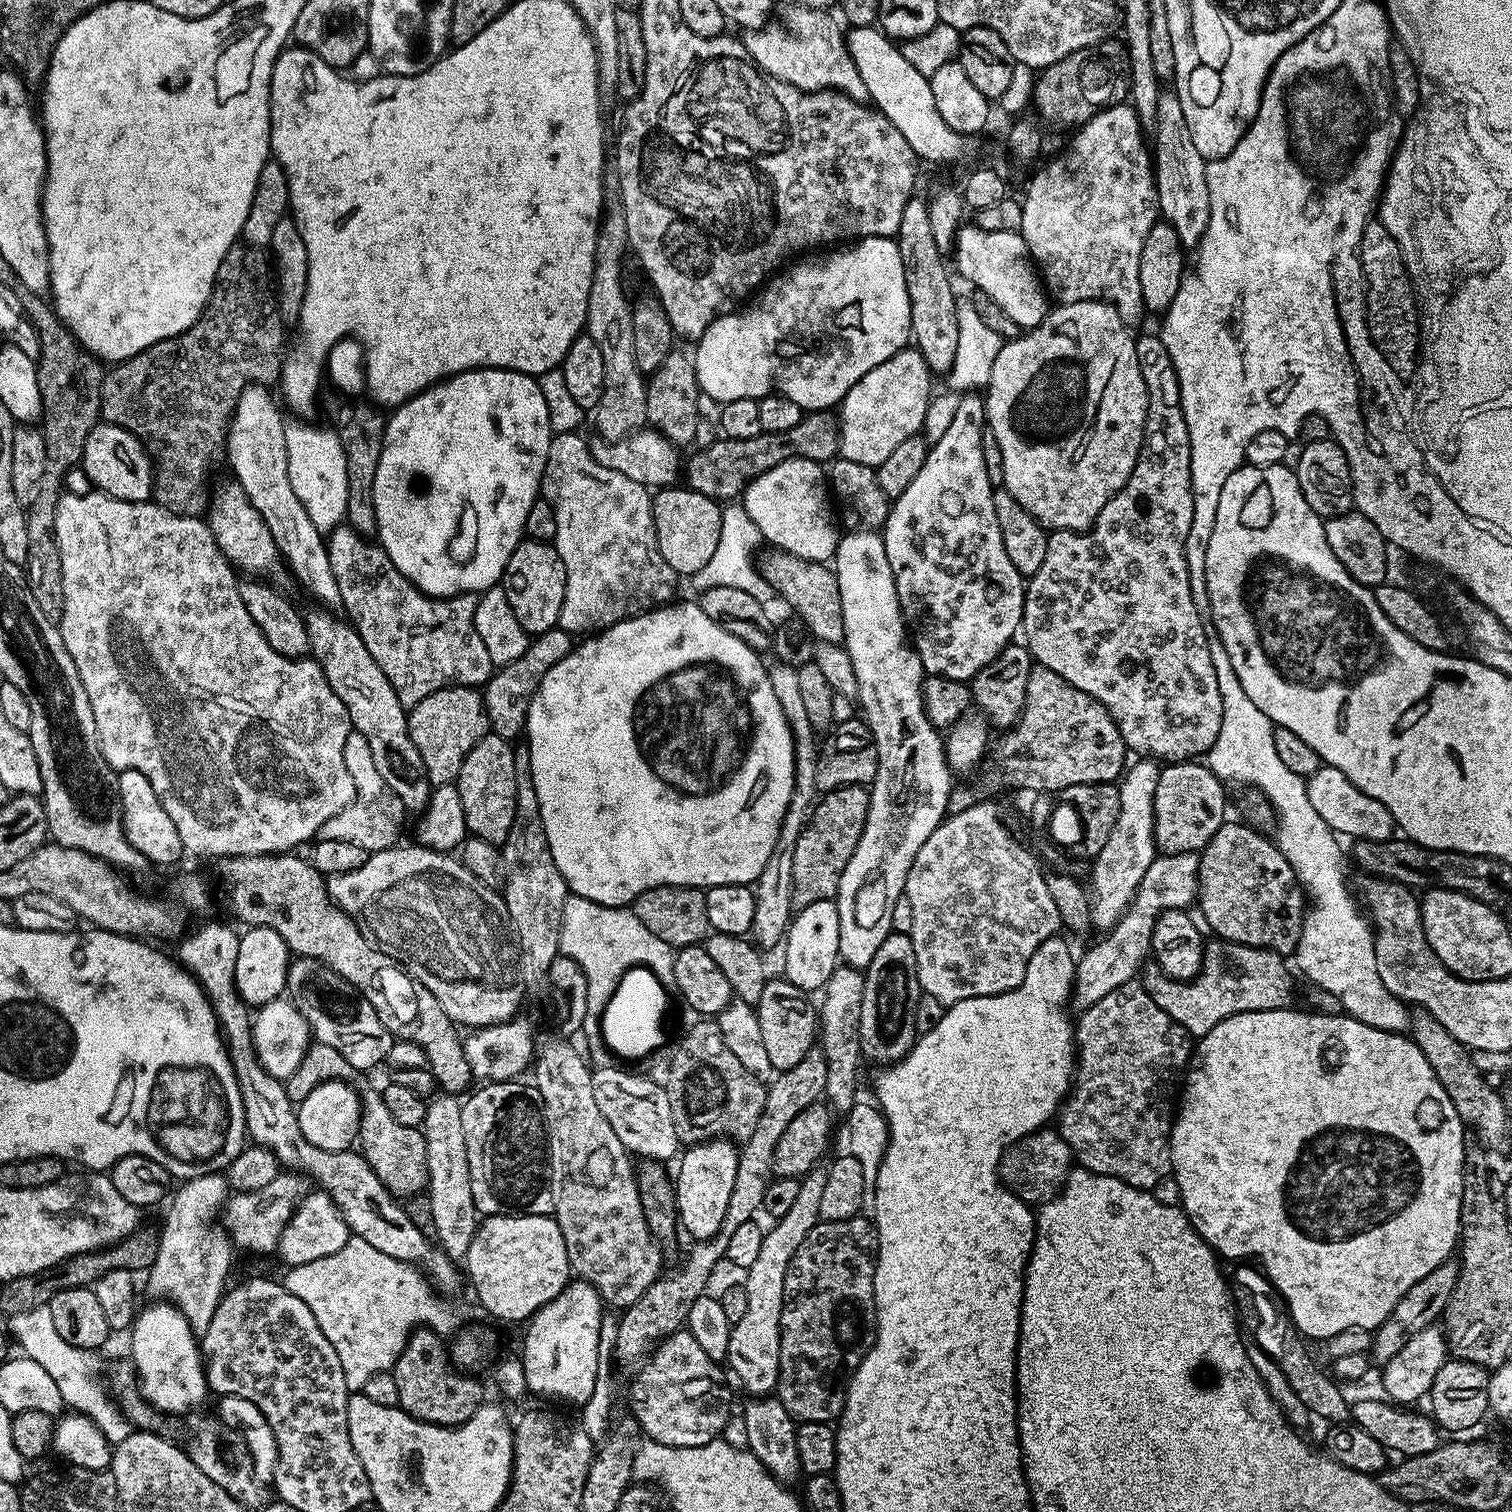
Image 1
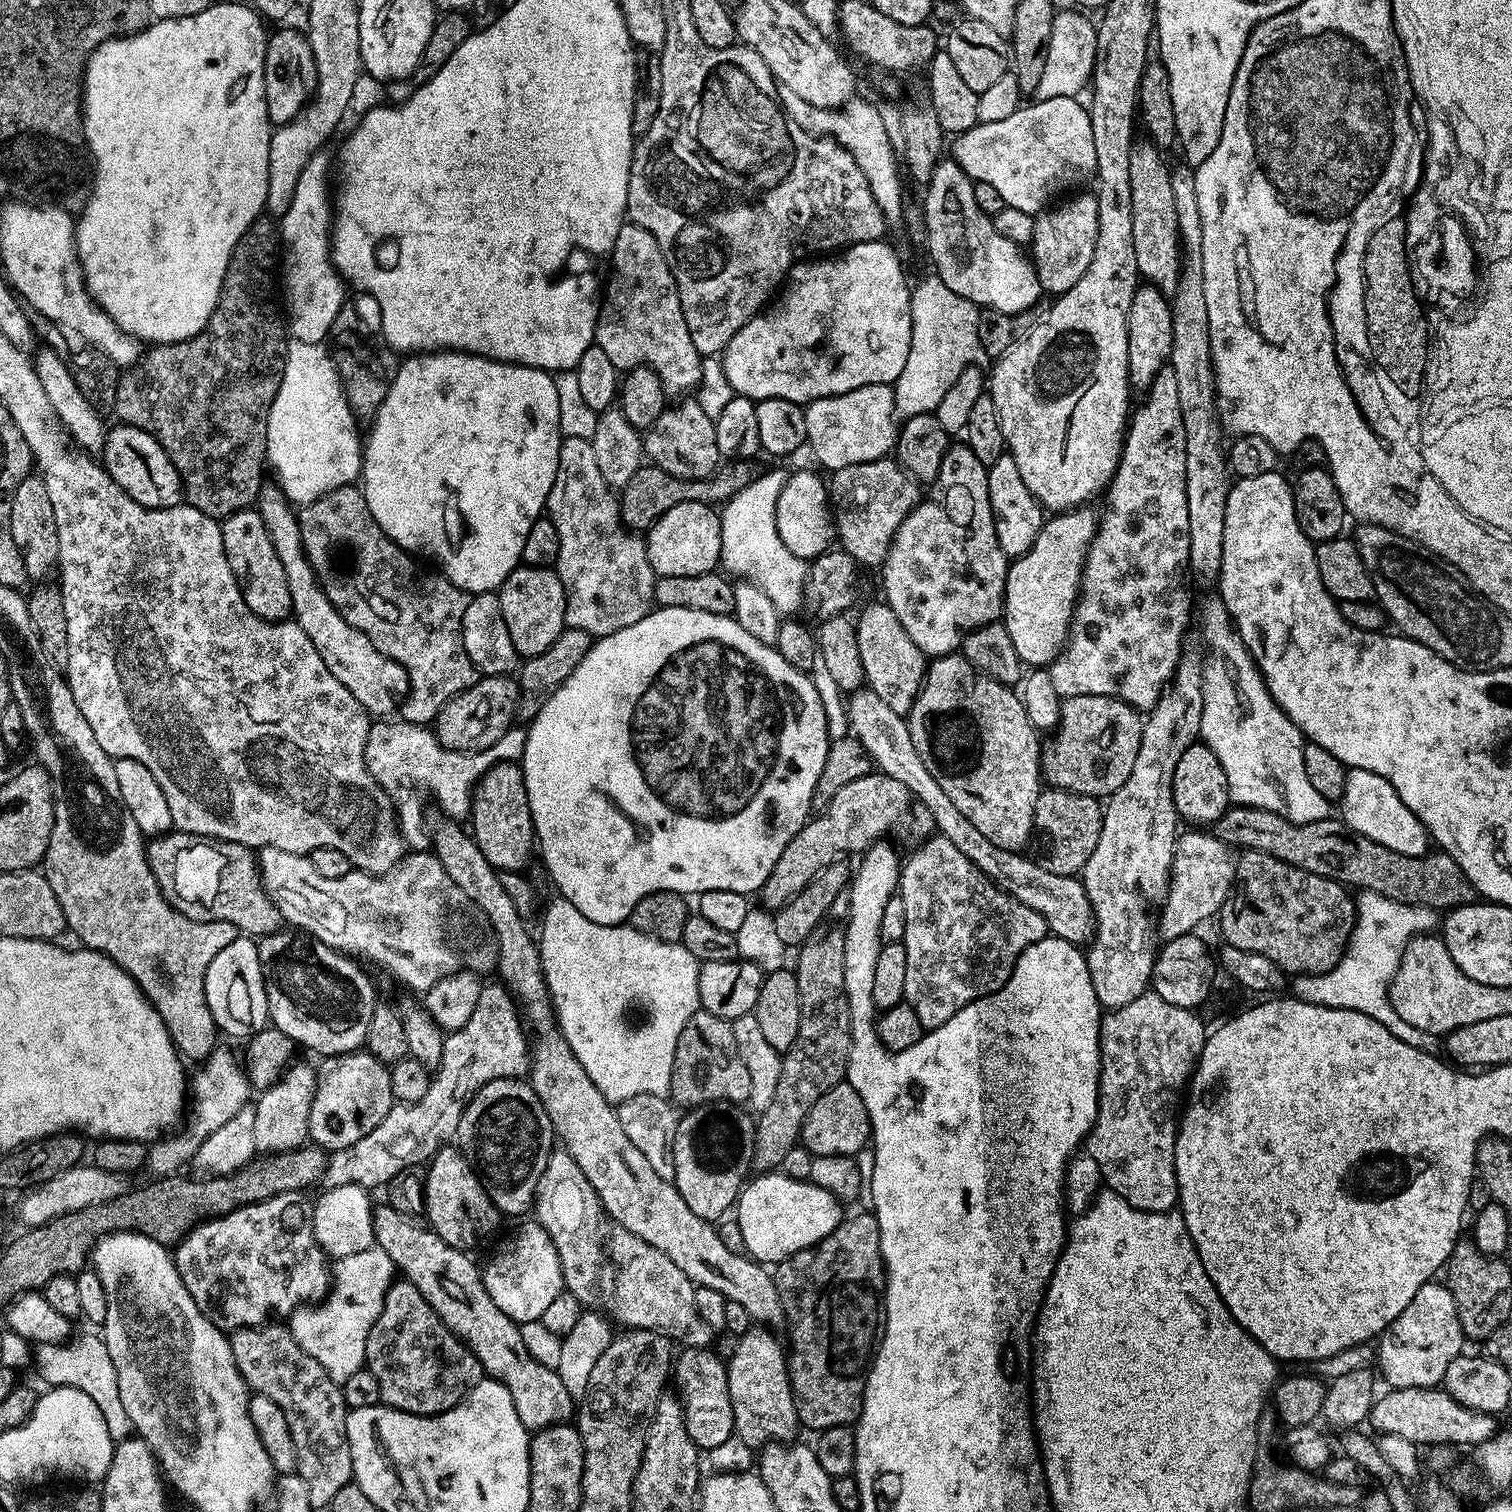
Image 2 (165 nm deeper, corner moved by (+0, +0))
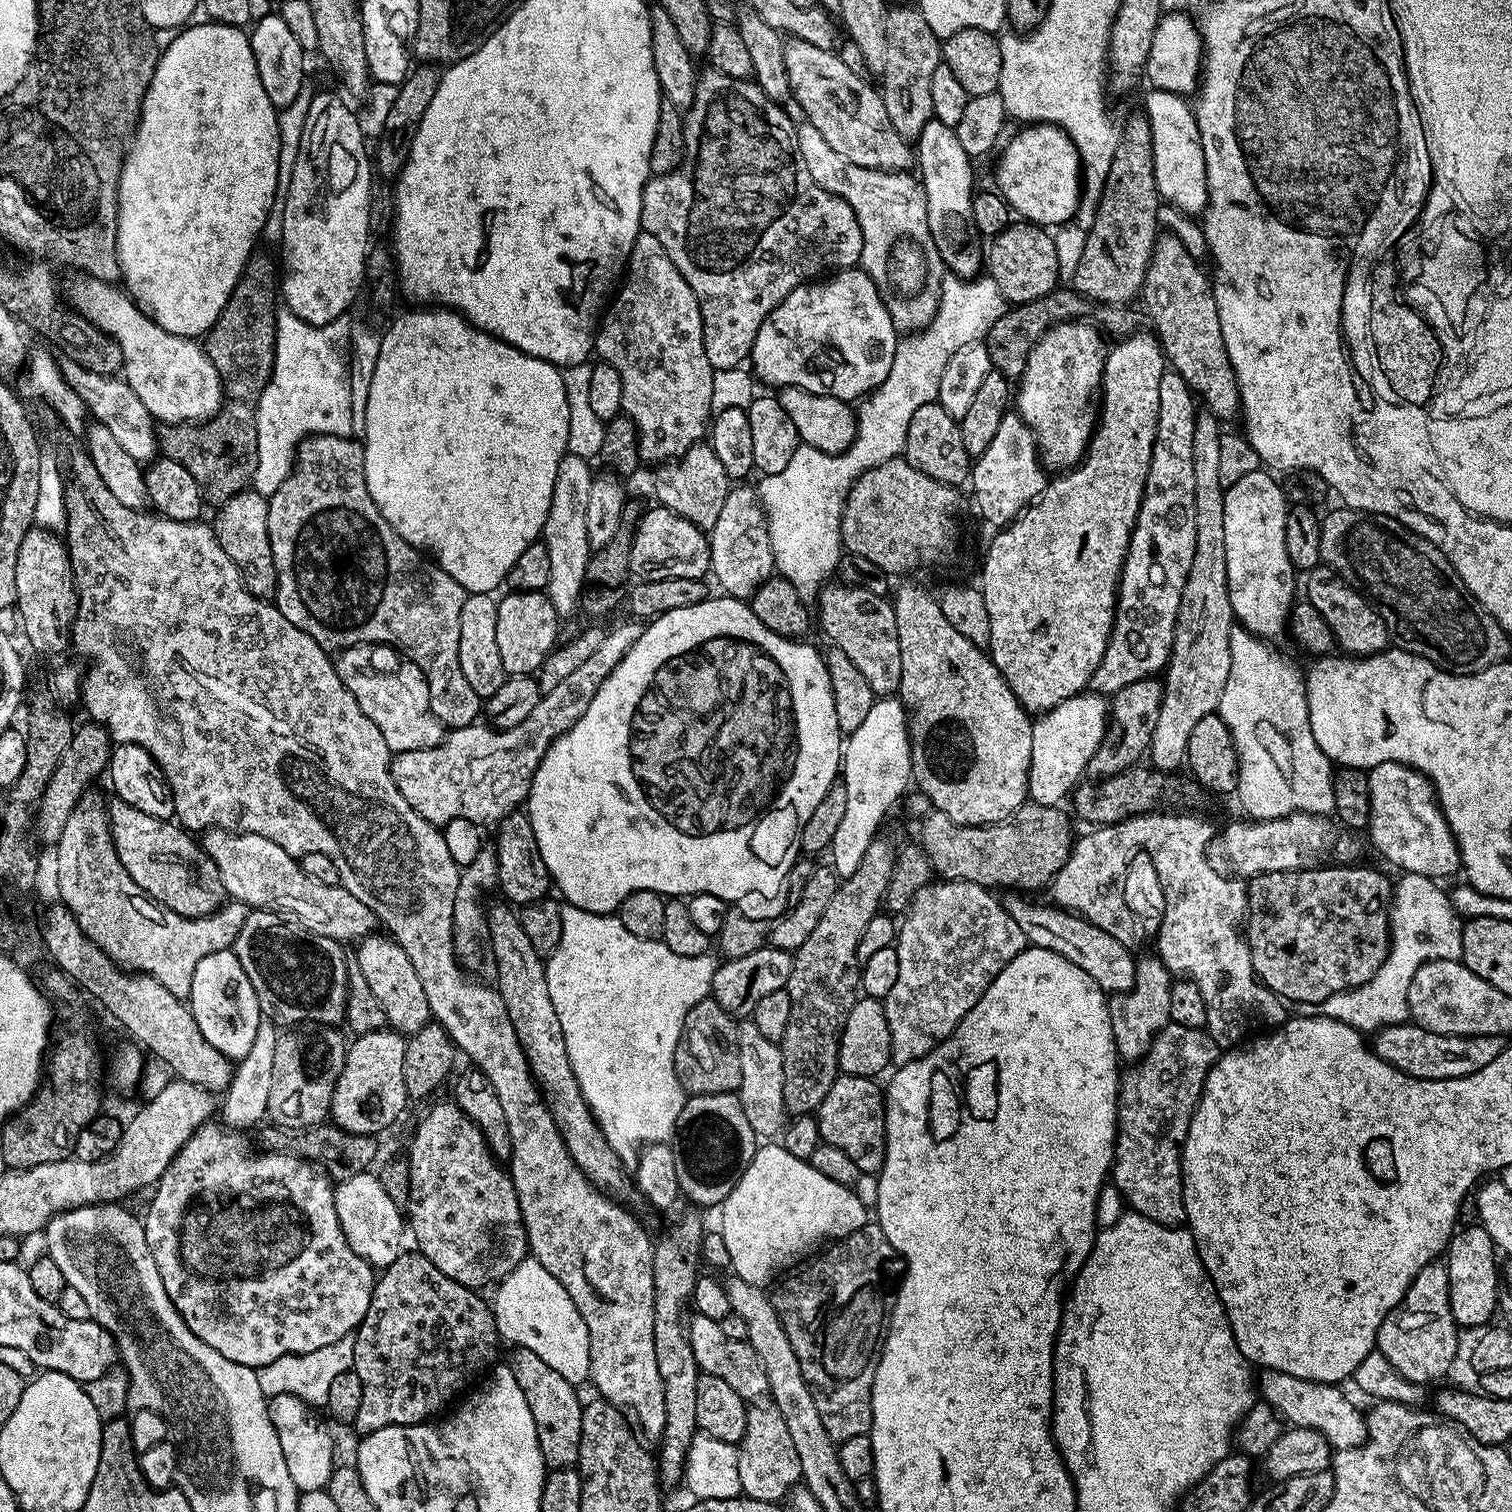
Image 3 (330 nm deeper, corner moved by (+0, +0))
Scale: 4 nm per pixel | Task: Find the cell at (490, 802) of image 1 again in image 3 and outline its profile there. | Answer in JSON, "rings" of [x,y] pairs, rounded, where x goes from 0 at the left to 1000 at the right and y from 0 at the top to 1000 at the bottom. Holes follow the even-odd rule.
{"rings":[[[342,536],[336,538],[330,543],[328,549],[327,560],[329,567],[329,590],[331,590],[334,593],[331,593],[339,599],[356,599],[363,592],[366,583],[365,579],[361,575],[361,569],[358,568],[358,562],[356,562],[356,554],[353,554],[353,546],[349,536]]]}

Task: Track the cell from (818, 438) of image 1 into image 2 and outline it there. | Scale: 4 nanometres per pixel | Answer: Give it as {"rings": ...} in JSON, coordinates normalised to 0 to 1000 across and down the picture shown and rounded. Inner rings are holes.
{"rings":[[[425,308],[421,312],[419,316],[417,316],[417,319],[414,319],[414,321],[409,323],[410,343],[413,345],[413,349],[416,351],[428,351],[436,341],[443,337],[443,335],[448,332],[465,331],[466,333],[474,335],[483,330],[490,322],[491,317],[489,317],[487,312],[476,311],[473,315],[469,315],[467,317],[451,317],[449,315],[444,315],[437,310]]]}

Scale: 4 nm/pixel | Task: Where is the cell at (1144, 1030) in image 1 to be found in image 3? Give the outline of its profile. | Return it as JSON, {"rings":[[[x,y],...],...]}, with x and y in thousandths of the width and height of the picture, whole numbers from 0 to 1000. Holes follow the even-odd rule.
{"rings":[[[774,676],[765,685],[756,701],[743,710],[738,731],[738,766],[734,780],[742,787],[744,797],[754,804],[773,811],[784,809],[780,766],[796,716],[808,698],[808,694],[797,681]]]}

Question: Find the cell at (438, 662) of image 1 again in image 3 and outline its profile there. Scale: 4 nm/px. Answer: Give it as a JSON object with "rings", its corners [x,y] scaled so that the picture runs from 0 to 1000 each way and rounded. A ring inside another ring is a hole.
{"rings":[[[204,288],[198,292],[196,296],[195,304],[190,315],[183,325],[177,329],[177,353],[179,353],[179,364],[181,366],[181,377],[183,378],[183,393],[181,399],[183,403],[189,409],[189,411],[194,411],[197,417],[205,419],[210,427],[213,427],[218,433],[223,433],[227,429],[233,429],[240,426],[256,426],[262,429],[268,437],[273,437],[279,443],[282,451],[284,454],[284,470],[293,478],[294,482],[308,481],[315,478],[319,471],[319,462],[313,459],[311,451],[308,451],[308,446],[306,446],[306,440],[303,438],[303,413],[306,409],[306,398],[308,396],[308,390],[295,377],[292,377],[290,373],[281,369],[277,362],[269,360],[267,356],[253,343],[247,329],[245,329],[245,324],[242,321],[241,315],[241,294],[237,290],[231,288]]]}

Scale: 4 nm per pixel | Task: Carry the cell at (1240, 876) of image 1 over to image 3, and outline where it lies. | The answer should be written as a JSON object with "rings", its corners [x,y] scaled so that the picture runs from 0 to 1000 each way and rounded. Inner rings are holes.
{"rings":[[[871,573],[869,574],[860,574],[858,577],[841,577],[834,579],[827,580],[825,583],[825,588],[825,602],[824,604],[824,621],[827,634],[828,634],[828,641],[831,643],[831,647],[836,653],[839,653],[841,657],[850,663],[855,665],[858,663],[864,664],[871,664],[877,660],[880,660],[886,656],[891,656],[893,653],[897,653],[906,647],[914,639],[914,636],[918,630],[919,620],[918,618],[918,601],[921,597],[921,591],[922,589],[921,583],[918,583],[910,574],[878,574],[881,573]]]}

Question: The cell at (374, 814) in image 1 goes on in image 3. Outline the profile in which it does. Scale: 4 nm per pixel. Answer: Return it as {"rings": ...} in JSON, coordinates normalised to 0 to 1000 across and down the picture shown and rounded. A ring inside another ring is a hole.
{"rings":[[[423,411],[402,415],[398,427],[383,443],[379,443],[366,456],[358,460],[356,467],[348,478],[339,481],[326,481],[315,478],[308,481],[300,481],[293,491],[282,496],[261,498],[259,514],[269,530],[282,544],[293,546],[299,542],[310,542],[318,546],[327,546],[337,537],[342,536],[349,530],[353,512],[361,496],[372,486],[376,484],[388,472],[388,467],[396,459],[396,454],[411,438],[411,435],[422,425],[427,413]]]}

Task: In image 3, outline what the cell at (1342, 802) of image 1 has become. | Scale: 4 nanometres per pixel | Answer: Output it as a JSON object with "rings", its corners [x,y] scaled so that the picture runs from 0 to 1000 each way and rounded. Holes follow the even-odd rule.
{"rings":[[[914,504],[904,509],[906,520],[906,541],[903,552],[907,558],[921,571],[924,571],[929,577],[935,577],[935,580],[944,581],[947,583],[954,583],[954,579],[960,579],[966,576],[966,560],[963,559],[962,552],[950,530],[950,524],[947,522],[946,516],[937,509],[925,504]]]}

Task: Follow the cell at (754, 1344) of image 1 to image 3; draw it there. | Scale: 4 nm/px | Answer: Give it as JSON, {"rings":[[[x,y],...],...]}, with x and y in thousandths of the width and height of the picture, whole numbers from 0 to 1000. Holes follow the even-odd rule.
{"rings":[[[500,927],[493,935],[493,948],[488,956],[488,980],[489,986],[496,991],[504,993],[516,993],[530,981],[528,959],[522,951],[522,946],[510,927]],[[506,928],[506,929],[505,929]],[[519,989],[519,991],[517,991]]]}

